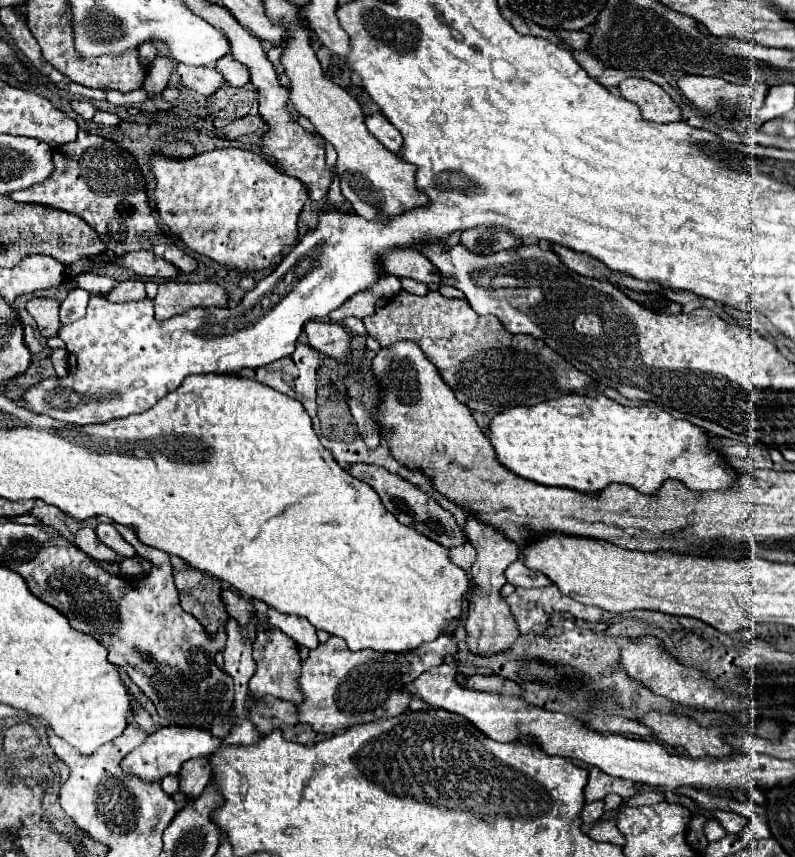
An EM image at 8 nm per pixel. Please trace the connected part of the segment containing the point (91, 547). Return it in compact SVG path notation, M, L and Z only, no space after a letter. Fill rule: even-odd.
M82 527L82 529L78 529L76 531L76 535L74 535L74 545L78 547L78 549L82 549L88 557L92 557L94 561L118 561L120 557L118 557L118 553L114 551L114 549L110 549L110 547L106 547L100 539L98 539L98 535L94 533L94 529L90 529L90 527Z

